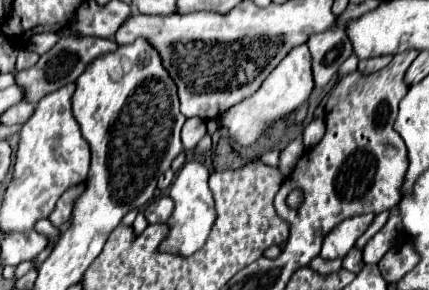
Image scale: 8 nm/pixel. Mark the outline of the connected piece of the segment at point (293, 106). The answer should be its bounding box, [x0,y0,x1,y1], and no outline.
[222,44,314,146]

